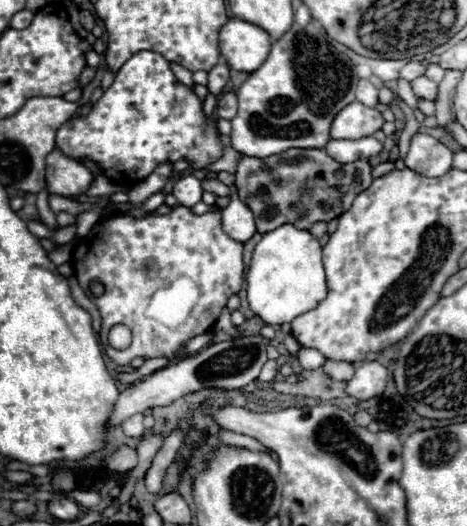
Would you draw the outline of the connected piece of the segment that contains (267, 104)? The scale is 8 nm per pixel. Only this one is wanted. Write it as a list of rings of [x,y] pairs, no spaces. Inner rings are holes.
[[[317,20],[309,26],[293,26],[285,32],[271,48],[263,66],[249,74],[249,78],[237,90],[239,112],[231,120],[231,144],[243,156],[267,158],[281,154],[289,148],[325,148],[329,138],[329,128],[333,118],[355,100],[355,88],[359,78],[353,74],[351,60],[339,52],[325,36],[325,30]]]

